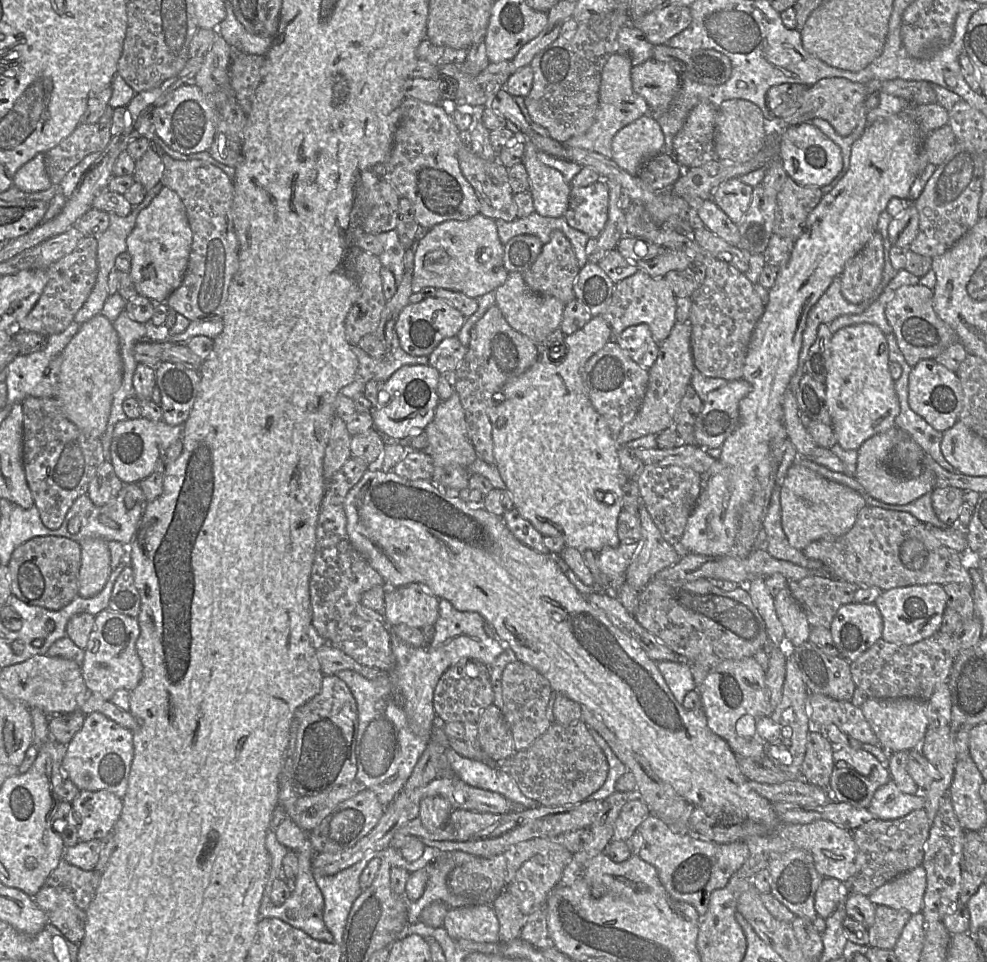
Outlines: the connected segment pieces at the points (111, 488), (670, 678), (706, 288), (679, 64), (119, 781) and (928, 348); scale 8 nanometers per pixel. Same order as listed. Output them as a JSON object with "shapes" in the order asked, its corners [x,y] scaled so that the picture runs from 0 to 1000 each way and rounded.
{"shapes":[[[[110,478],[99,486],[90,503],[88,515],[97,526],[104,526],[116,519],[125,505]]],[[[689,685],[687,687],[670,687],[666,689],[666,692],[684,727],[691,733],[694,723],[705,717],[699,690]]],[[[668,236],[655,242],[651,246],[641,246],[664,253],[675,259],[687,260],[698,266],[703,273],[710,273],[715,279],[713,292],[708,295],[700,310],[698,336],[700,338],[700,361],[704,384],[713,391],[733,393],[737,396],[752,394],[755,372],[761,347],[774,324],[775,317],[763,299],[763,295],[749,281],[740,274],[724,268],[718,261],[711,258],[701,244],[692,245],[684,239],[672,239]]],[[[675,46],[663,47],[662,61],[677,65],[690,80],[714,88],[730,88],[741,79],[740,61],[722,51],[692,53]]],[[[94,740],[86,745],[83,758],[67,775],[63,801],[81,822],[106,821],[124,831],[129,822],[135,786],[135,761],[105,742]]],[[[932,294],[910,299],[898,316],[897,328],[917,374],[923,381],[935,373],[947,373],[960,360],[972,356],[968,344],[947,325],[945,302]]]]}

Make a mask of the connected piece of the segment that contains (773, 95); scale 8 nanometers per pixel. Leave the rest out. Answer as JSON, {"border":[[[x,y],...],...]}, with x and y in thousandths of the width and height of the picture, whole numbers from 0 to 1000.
{"border":[[[807,86],[784,88],[776,97],[776,109],[784,121],[794,122],[811,110],[819,90]]]}

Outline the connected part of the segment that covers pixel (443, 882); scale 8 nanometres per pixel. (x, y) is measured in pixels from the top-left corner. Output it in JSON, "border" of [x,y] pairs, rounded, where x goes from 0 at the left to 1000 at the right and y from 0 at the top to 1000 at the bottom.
{"border":[[[457,885],[446,887],[433,901],[434,915],[429,930],[421,937],[413,938],[413,959],[422,959],[426,957],[428,946],[440,937],[448,937],[456,944],[486,941],[479,935],[459,929],[453,920],[454,909],[462,901],[478,894],[481,890],[468,885]]]}

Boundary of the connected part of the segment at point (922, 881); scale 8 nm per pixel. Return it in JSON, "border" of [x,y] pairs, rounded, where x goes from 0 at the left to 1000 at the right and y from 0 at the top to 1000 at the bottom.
{"border":[[[930,900],[890,922],[879,933],[887,941],[918,946],[925,951],[934,948],[938,922],[938,905]]]}

